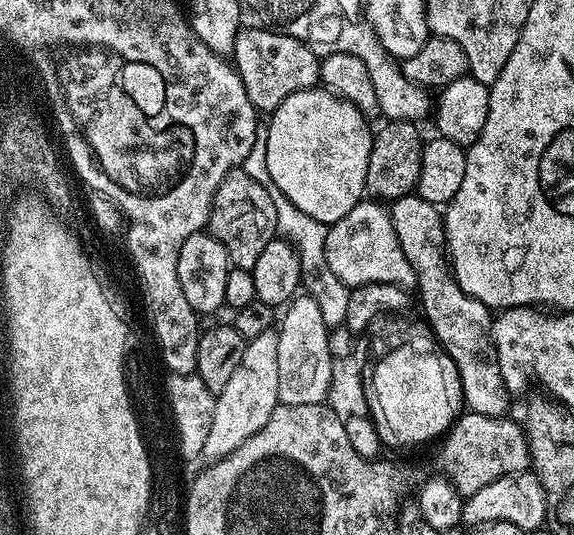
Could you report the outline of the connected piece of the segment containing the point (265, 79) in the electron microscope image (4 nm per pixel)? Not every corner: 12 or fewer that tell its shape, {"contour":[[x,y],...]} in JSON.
{"contour":[[242,29],[237,74],[258,112],[314,89],[319,56],[274,30]]}

